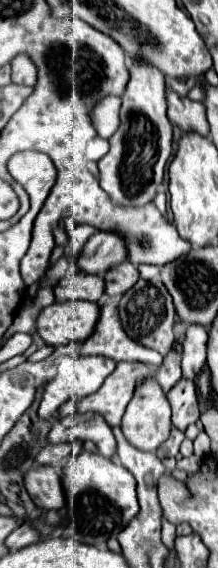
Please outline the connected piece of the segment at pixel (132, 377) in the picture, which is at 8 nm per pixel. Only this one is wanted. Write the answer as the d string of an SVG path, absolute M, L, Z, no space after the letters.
M117 362L113 374L105 378L103 386L95 394L77 398L75 402L65 402L55 416L63 418L77 412L97 412L107 420L109 426L117 426L121 424L121 416L125 414L125 406L129 404L137 382L147 376L151 376L151 372L141 362Z

